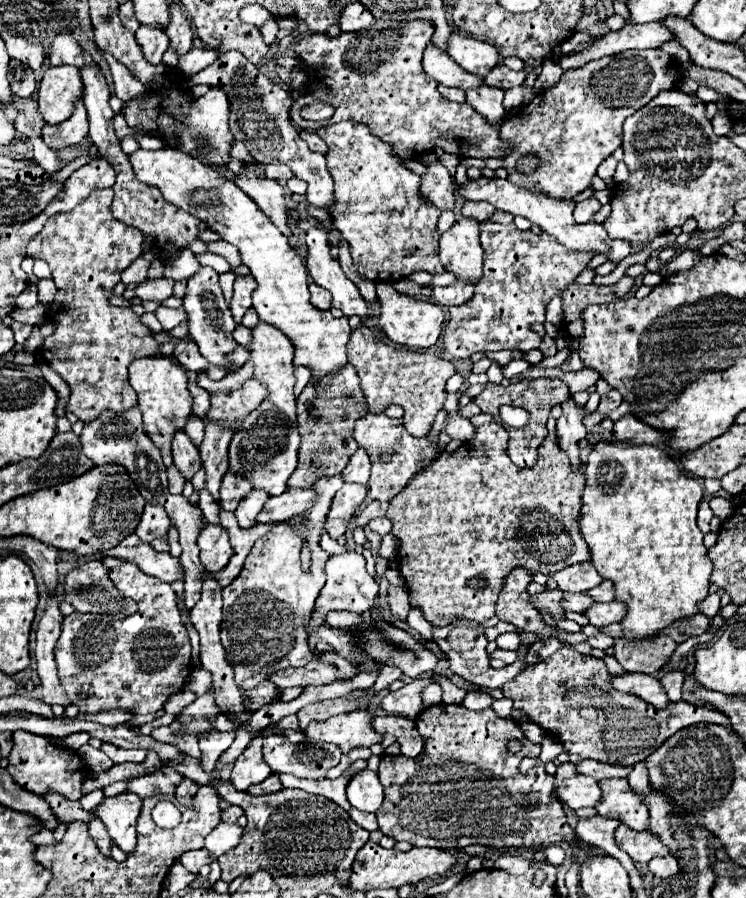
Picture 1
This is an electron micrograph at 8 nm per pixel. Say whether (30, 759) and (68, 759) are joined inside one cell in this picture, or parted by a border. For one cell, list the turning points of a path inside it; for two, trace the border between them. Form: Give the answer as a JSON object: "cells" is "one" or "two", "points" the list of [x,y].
{"cells":"one","points":[[33,766]]}

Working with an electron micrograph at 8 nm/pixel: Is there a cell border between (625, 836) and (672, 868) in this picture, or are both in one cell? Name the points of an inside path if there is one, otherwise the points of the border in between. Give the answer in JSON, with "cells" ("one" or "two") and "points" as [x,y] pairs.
{"cells":"two","points":[[645,865],[648,862],[650,862],[650,860],[653,860],[655,857],[666,857],[669,853]]}

